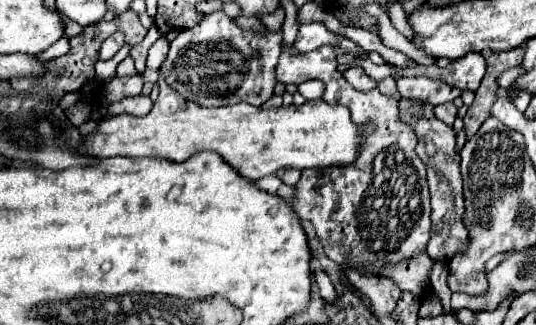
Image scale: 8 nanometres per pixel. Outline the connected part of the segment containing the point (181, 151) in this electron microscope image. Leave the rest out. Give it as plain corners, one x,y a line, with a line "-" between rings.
159,75
159,99
155,101
153,109
143,115
113,115
101,121
97,133
93,137
85,137
85,153
97,155
97,157
159,157
169,161
185,161
193,153
201,149
209,149
219,153
229,165
233,165
237,171
241,171
247,179
257,181
265,175
273,175
279,169
309,169
309,167
345,167
355,163
355,159
361,153
361,147
365,143
365,137
375,131
375,123
367,121
363,125
357,125
351,121
351,113
343,105
329,105
323,99
305,101
303,105
281,105
281,107
253,107
249,103
239,103
233,107
197,107
195,103
189,103
187,99
181,99
177,91
173,91
165,81
163,75

